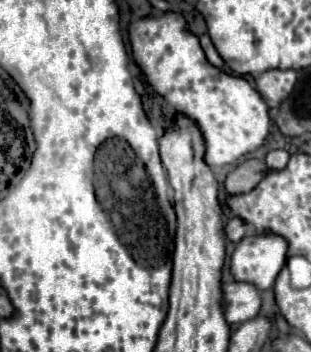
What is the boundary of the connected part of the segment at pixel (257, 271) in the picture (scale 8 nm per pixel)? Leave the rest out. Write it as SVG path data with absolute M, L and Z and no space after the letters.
M250 234L242 238L232 254L232 276L240 282L250 282L258 290L274 286L274 280L288 260L288 242L274 234Z

